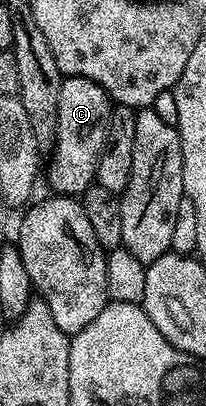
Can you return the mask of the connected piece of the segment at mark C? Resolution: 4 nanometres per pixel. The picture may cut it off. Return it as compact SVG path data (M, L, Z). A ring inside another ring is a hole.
M65 77L59 87L59 107L57 108L57 135L52 142L53 158L49 161L49 185L54 194L77 197L84 194L97 179L97 164L107 148L109 140L109 122L111 120L111 102L109 96L91 79Z

